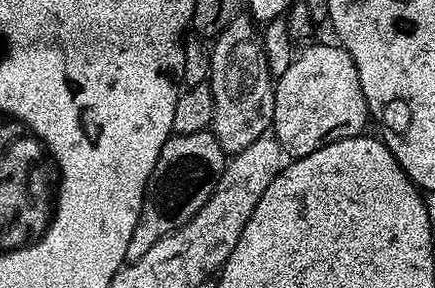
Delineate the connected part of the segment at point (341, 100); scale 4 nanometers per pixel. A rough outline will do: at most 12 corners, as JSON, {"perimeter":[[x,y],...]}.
{"perimeter":[[311,44],[275,81],[271,128],[288,157],[360,135],[353,58]]}

